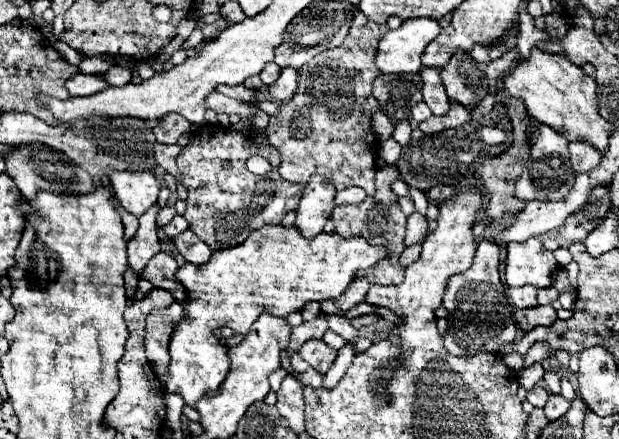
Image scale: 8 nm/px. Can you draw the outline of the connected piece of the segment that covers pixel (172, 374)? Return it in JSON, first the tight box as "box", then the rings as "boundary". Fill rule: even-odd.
{"box":[162,223,388,407],"boundary":[[[278,223],[252,231],[250,237],[236,247],[214,251],[204,265],[186,263],[176,271],[176,281],[180,281],[188,293],[188,301],[184,303],[186,319],[176,325],[170,339],[170,367],[162,377],[164,389],[182,395],[184,403],[194,407],[210,389],[218,389],[230,371],[227,347],[217,340],[214,329],[228,325],[236,333],[246,335],[262,311],[286,317],[310,301],[338,299],[358,271],[376,265],[384,255],[388,255],[386,247],[370,245],[362,237],[328,235],[322,231],[306,239],[296,225],[284,227]]]}

